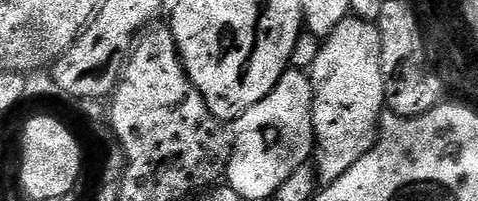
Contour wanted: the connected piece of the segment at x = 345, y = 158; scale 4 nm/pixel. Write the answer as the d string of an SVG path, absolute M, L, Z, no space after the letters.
M345 17L321 41L319 59L308 69L313 83L313 140L318 182L330 185L372 147L385 108L381 70L381 36L376 24L362 17Z

